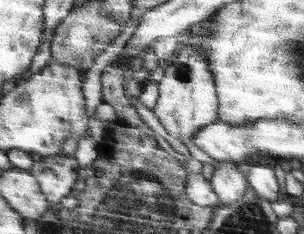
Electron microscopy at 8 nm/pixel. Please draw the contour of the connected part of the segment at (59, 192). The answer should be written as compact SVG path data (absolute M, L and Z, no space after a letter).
M65 154L42 158L35 162L31 171L41 182L43 194L54 204L70 194L80 175L77 160Z

